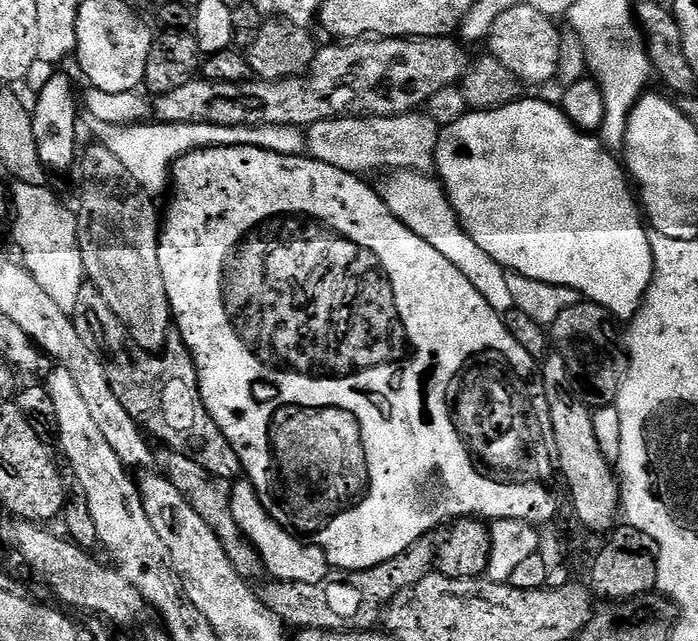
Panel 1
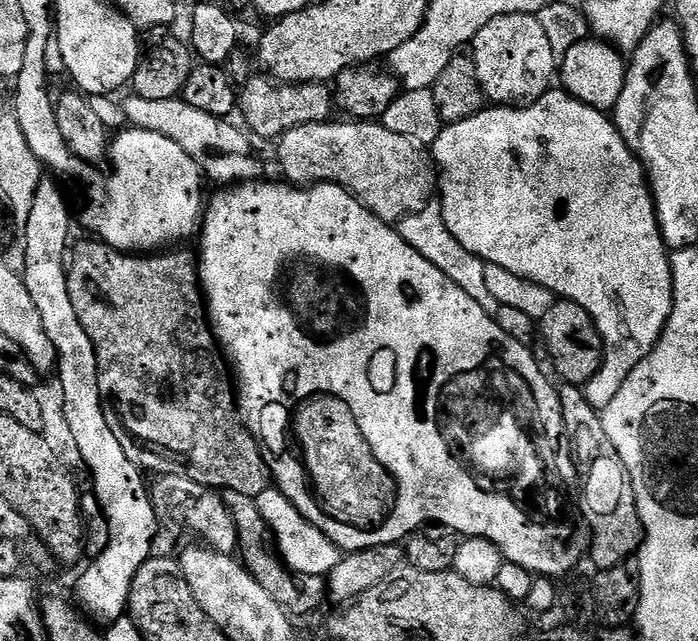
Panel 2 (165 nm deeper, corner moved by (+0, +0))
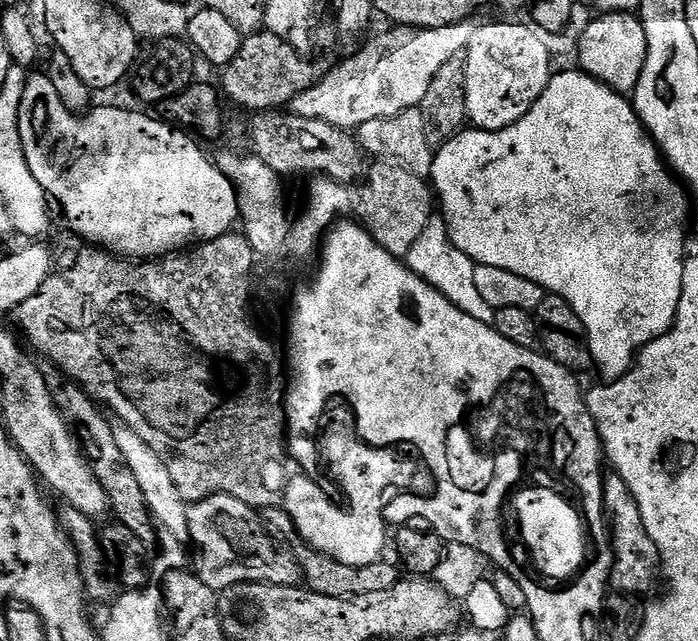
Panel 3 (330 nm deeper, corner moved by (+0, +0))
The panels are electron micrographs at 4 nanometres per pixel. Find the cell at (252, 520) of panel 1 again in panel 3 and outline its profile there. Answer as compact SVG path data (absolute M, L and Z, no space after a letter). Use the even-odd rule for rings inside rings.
M303 474L289 475L288 484L284 488L284 499L282 507L288 512L290 518L296 526L296 530L305 543L315 551L328 555L330 558L342 563L343 566L351 568L361 568L371 564L381 563L384 552L384 540L376 532L364 532L364 524L356 516L351 516L348 512L343 512L322 489L316 485L317 481L311 476Z

